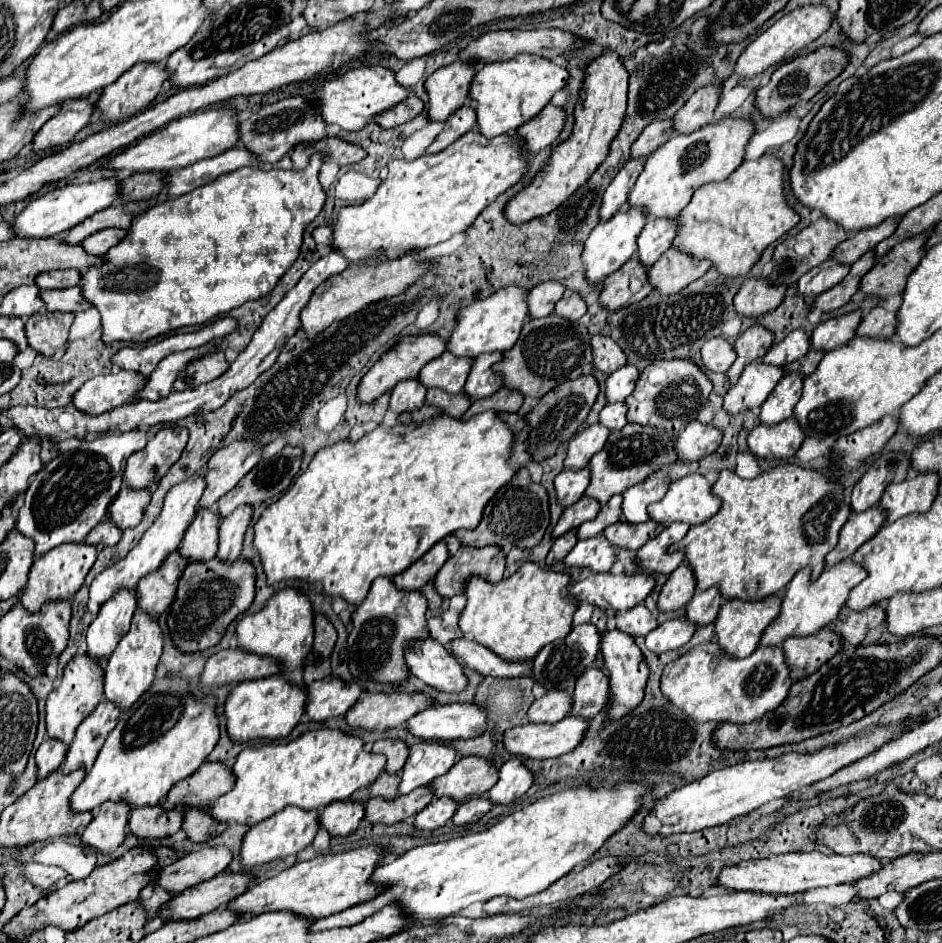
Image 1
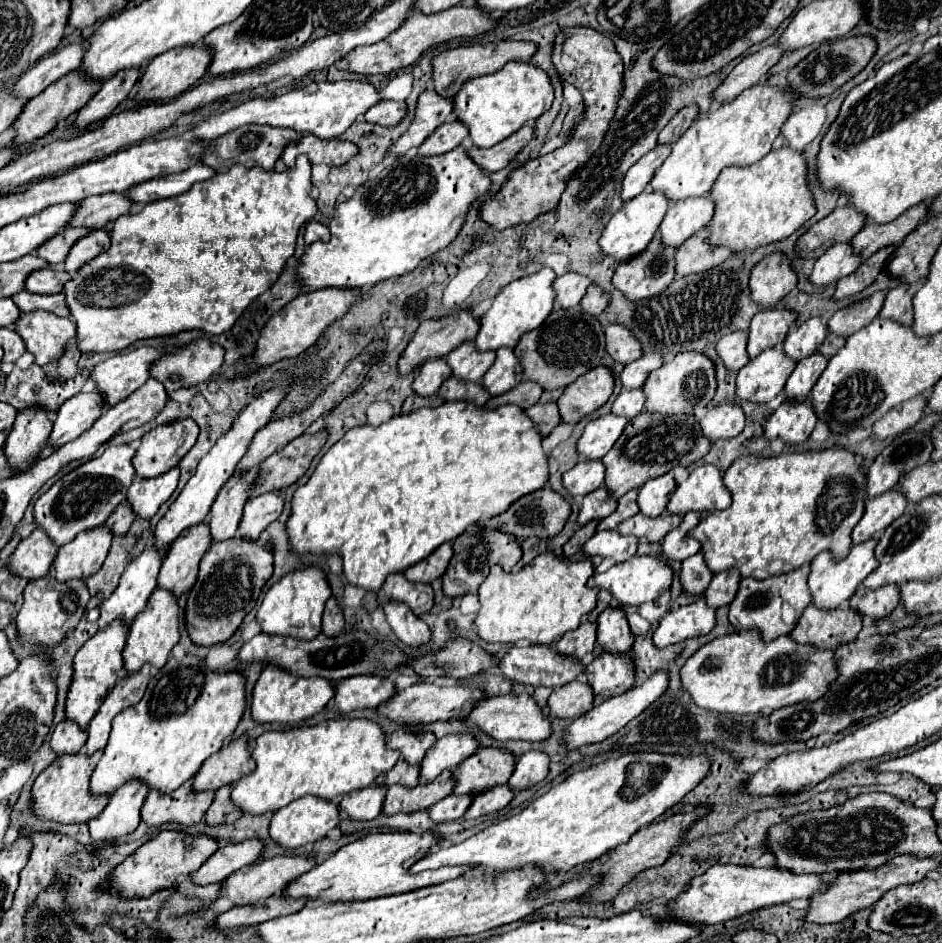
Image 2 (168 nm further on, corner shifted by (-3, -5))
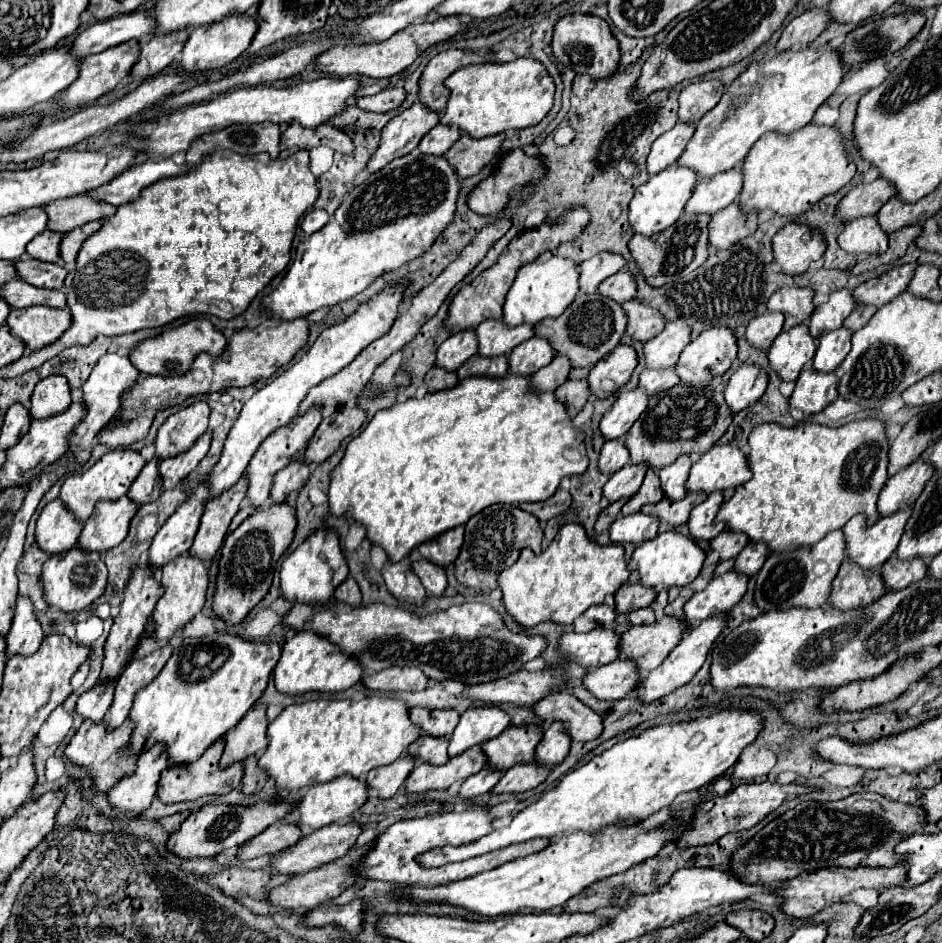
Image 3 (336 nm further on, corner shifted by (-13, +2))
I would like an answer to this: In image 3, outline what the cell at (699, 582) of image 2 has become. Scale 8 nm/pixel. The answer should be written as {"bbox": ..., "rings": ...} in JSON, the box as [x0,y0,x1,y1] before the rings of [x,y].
{"bbox":[711,530,749,560],"rings":[[[723,530],[717,538],[711,540],[711,548],[715,552],[719,552],[721,560],[727,560],[727,558],[735,558],[743,546],[749,544],[749,536],[743,534],[743,532],[731,532],[731,530]]]}

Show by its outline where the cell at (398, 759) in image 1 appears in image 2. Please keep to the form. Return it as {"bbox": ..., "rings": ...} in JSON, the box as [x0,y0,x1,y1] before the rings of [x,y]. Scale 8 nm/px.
{"bbox":[387,731,435,765],"rings":[[[395,731],[387,739],[389,749],[401,751],[401,759],[409,765],[421,763],[425,751],[435,743],[435,737],[431,733],[407,733],[407,731]]]}

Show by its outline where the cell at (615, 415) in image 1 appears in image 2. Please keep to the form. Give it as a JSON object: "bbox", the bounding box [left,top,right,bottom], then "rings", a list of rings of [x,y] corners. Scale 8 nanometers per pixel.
{"bbox":[611,389,645,421],"rings":[[[641,389],[637,391],[621,391],[621,395],[615,399],[611,413],[627,417],[627,421],[631,421],[635,415],[639,415],[643,411],[643,403],[645,403],[645,395]]]}

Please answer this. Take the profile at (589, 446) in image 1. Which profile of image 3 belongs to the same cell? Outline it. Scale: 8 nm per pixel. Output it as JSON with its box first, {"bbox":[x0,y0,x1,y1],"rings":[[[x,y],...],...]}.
{"bbox":[601,388,647,440],"rings":[[[643,388],[621,392],[613,408],[601,420],[603,438],[615,440],[615,438],[625,436],[631,424],[641,416],[645,408],[647,408],[647,394],[643,392]]]}

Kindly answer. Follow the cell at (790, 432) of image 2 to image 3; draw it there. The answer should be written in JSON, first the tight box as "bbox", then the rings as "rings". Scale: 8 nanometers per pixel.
{"bbox":[789,368,839,416],"rings":[[[805,368],[797,378],[795,392],[789,398],[789,406],[803,410],[807,416],[821,412],[839,396],[837,384],[837,372],[819,372],[813,368]]]}

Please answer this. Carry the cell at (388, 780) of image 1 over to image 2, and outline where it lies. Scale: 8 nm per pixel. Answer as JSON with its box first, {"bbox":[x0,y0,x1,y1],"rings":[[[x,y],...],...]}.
{"bbox":[383,759,417,787],"rings":[[[403,759],[391,769],[385,773],[385,781],[383,781],[385,787],[391,787],[391,785],[405,785],[405,787],[415,787],[417,785],[417,767],[409,767],[403,763]]]}

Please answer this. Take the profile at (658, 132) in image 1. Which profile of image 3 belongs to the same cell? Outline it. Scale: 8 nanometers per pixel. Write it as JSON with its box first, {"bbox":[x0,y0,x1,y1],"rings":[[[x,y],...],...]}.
{"bbox":[679,80,723,122],"rings":[[[701,80],[693,82],[679,94],[679,120],[681,122],[699,122],[723,94],[723,84],[719,80]]]}

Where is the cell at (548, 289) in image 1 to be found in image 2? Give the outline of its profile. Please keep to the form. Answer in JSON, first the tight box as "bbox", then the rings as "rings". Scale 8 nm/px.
{"bbox":[553,273,591,309],"rings":[[[565,273],[565,275],[557,277],[553,283],[553,291],[555,291],[553,309],[567,309],[567,307],[577,305],[589,285],[591,285],[591,281],[577,273]]]}

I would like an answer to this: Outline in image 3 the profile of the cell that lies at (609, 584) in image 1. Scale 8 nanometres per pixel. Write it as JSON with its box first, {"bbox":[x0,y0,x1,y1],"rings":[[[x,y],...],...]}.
{"bbox":[633,532,705,588],"rings":[[[663,532],[655,536],[653,540],[647,540],[639,544],[633,552],[633,560],[637,562],[637,570],[641,576],[641,582],[649,588],[669,588],[669,586],[687,586],[691,584],[705,562],[703,548],[693,542],[693,538],[683,536],[679,532]]]}

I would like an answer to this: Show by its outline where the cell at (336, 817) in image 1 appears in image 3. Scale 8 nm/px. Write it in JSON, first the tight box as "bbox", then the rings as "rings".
{"bbox":[367,754,415,798],"rings":[[[403,754],[395,764],[387,764],[383,768],[375,768],[367,774],[367,784],[369,788],[379,790],[381,798],[391,798],[399,786],[405,782],[409,772],[415,766],[415,758],[409,754]]]}

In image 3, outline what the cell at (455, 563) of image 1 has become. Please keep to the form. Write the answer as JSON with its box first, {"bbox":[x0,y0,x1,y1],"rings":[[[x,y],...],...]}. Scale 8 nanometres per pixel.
{"bbox":[455,504,543,590],"rings":[[[513,504],[489,506],[471,516],[471,520],[465,524],[465,542],[461,546],[461,554],[455,560],[455,576],[461,584],[473,590],[495,590],[499,574],[519,558],[523,548],[531,548],[535,554],[541,552],[541,540],[543,530],[533,514],[523,512]]]}

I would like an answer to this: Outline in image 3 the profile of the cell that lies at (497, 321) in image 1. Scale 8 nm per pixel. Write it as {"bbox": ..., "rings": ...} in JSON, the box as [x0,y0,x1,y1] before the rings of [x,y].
{"bbox":[503,256,579,326],"rings":[[[549,256],[547,260],[537,258],[519,268],[511,290],[507,292],[507,300],[503,306],[503,320],[509,326],[517,324],[537,324],[551,316],[561,316],[567,306],[575,300],[579,292],[579,270],[571,258]]]}

